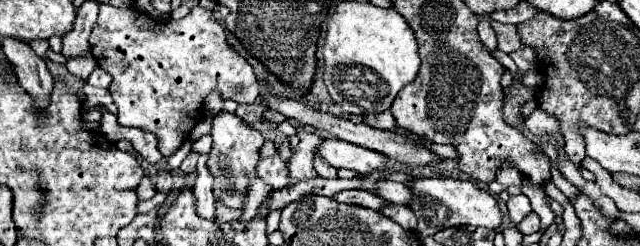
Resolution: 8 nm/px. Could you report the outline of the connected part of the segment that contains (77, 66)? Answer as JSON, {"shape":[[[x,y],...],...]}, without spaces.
{"shape":[[[86,53],[86,55],[80,55],[80,57],[68,57],[66,69],[70,73],[76,73],[80,79],[86,79],[96,69],[96,59],[92,57],[92,53]]]}

